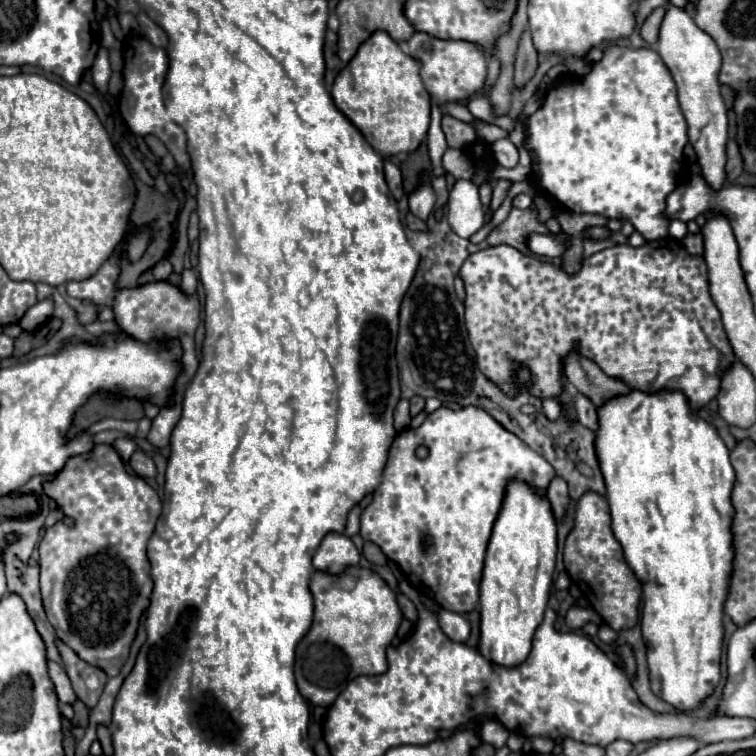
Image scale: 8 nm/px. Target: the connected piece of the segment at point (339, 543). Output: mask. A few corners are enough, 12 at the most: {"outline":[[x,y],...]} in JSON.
{"outline":[[328,533],[312,557],[316,571],[342,573],[360,553],[346,535]]}

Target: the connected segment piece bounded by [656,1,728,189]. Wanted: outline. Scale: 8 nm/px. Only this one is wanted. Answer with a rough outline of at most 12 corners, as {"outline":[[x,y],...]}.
{"outline":[[668,1],[656,51],[704,179],[724,187],[720,51]]}

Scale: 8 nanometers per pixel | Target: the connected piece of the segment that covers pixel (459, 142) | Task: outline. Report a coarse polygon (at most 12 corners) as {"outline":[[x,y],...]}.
{"outline":[[450,115],[442,117],[448,147],[464,149],[476,143],[474,127]]}

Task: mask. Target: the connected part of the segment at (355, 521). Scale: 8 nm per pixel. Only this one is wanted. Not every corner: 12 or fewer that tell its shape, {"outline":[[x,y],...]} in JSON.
{"outline":[[354,507],[348,515],[346,535],[360,531],[360,507]]}

